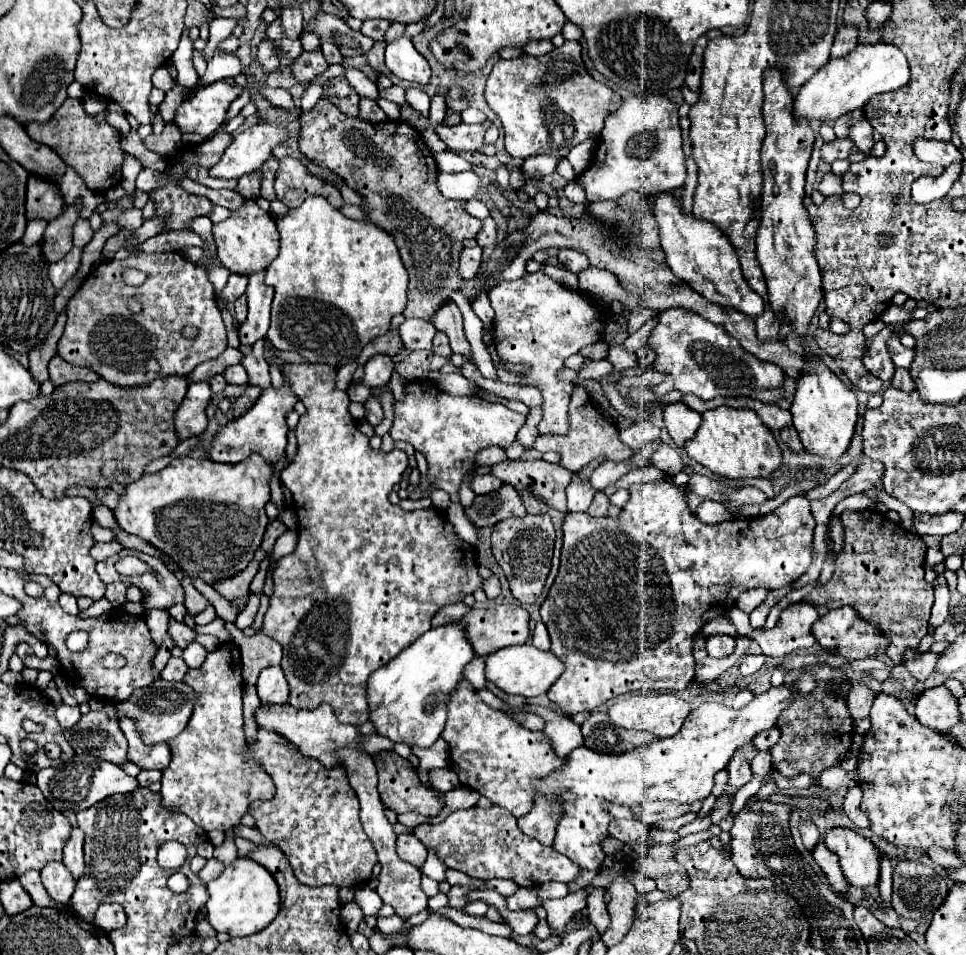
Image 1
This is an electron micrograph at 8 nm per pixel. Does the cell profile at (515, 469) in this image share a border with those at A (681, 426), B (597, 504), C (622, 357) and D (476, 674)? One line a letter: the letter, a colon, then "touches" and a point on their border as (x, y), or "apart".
A: apart
B: apart
C: apart
D: apart

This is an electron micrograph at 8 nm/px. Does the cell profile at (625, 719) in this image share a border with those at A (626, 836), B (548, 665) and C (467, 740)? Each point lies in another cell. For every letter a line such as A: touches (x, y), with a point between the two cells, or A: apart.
A: apart
B: apart
C: touches (679, 730)

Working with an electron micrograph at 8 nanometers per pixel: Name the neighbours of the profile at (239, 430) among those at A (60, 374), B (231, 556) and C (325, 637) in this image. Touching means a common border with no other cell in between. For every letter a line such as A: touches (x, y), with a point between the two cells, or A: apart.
A: apart
B: touches (242, 459)
C: touches (292, 387)

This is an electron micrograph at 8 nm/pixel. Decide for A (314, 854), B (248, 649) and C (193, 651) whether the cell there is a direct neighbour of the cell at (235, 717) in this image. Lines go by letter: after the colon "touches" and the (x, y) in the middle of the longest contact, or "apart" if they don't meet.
A: touches (265, 773)
B: touches (241, 664)
C: touches (202, 663)

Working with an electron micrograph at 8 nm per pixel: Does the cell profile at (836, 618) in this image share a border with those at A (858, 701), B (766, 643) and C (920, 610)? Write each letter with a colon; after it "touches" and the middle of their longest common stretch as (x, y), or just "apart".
A: apart
B: touches (811, 630)
C: touches (864, 622)

